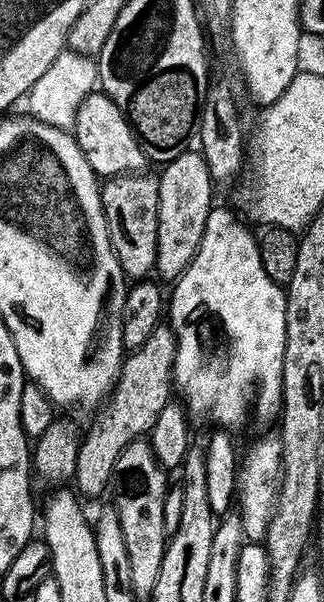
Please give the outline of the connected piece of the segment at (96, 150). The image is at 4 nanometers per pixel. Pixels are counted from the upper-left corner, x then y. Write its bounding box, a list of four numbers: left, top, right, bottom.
[73,90,148,178]

